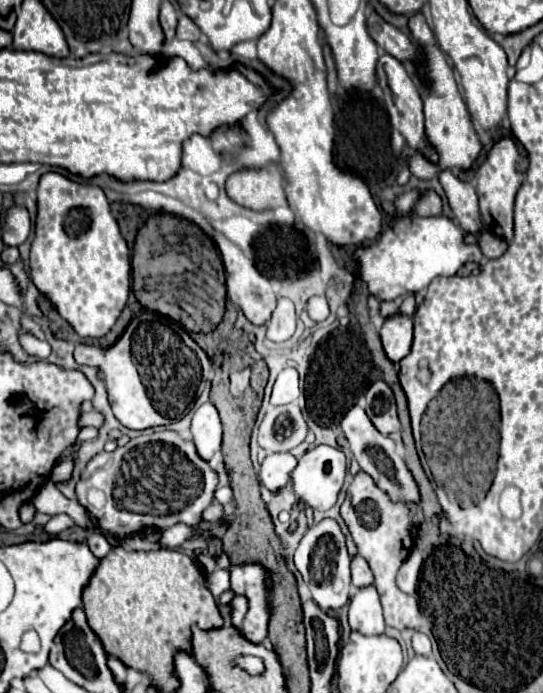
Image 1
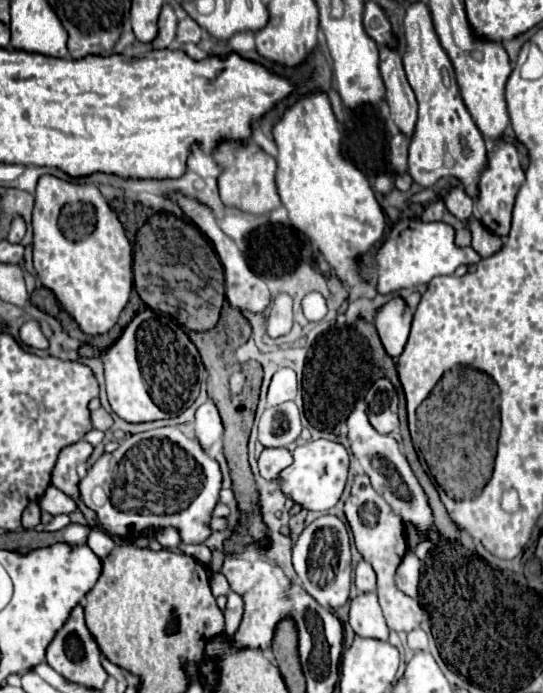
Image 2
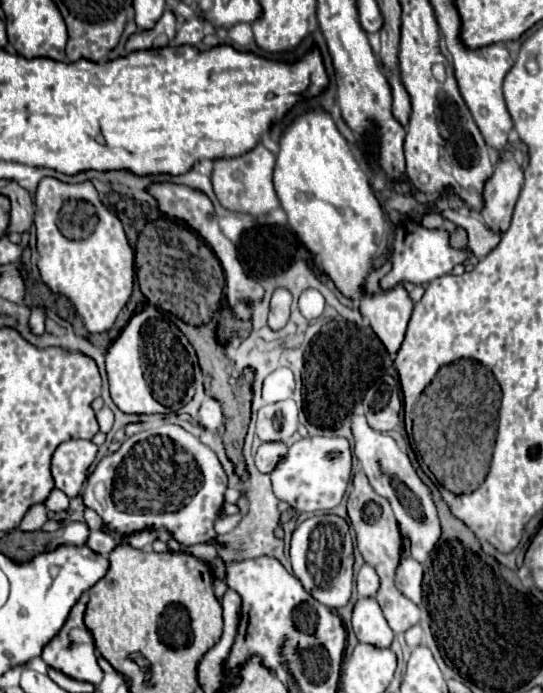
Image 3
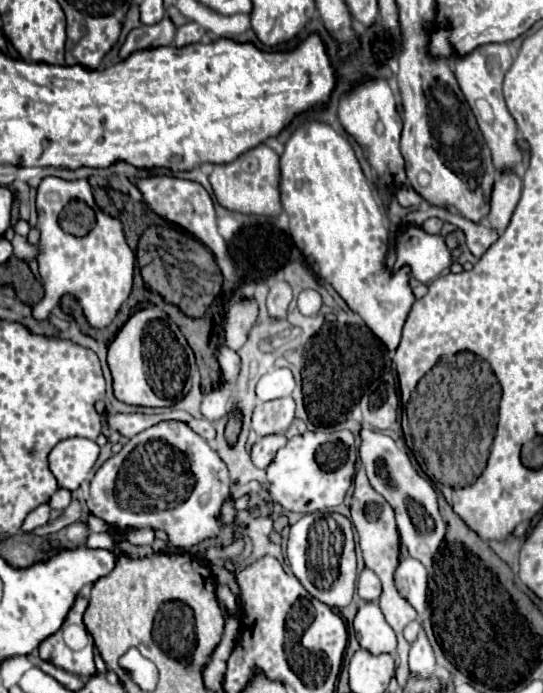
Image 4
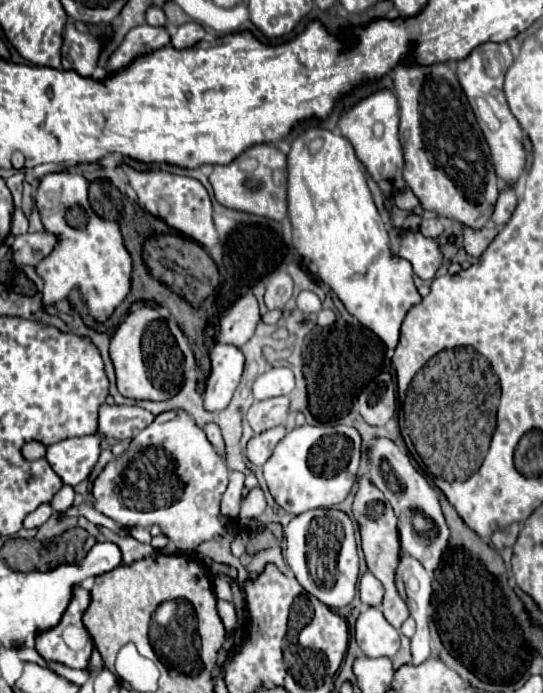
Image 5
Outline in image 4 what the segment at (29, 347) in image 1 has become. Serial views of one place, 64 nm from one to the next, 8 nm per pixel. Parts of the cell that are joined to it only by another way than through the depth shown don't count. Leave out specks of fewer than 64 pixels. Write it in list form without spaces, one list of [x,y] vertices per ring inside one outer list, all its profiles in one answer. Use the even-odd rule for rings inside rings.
[[[44,178],[38,186],[38,198],[36,198],[36,208],[38,208],[38,230],[40,230],[40,244],[38,244],[38,266],[40,266],[40,276],[42,276],[42,284],[44,284],[44,300],[40,304],[36,304],[32,308],[32,316],[42,322],[48,318],[50,310],[58,304],[62,294],[72,294],[78,304],[82,306],[82,312],[88,320],[88,324],[92,328],[106,328],[114,316],[118,314],[120,306],[126,302],[126,298],[130,296],[132,290],[132,274],[134,274],[134,254],[130,250],[130,246],[124,240],[124,232],[122,232],[122,224],[120,220],[104,214],[98,204],[94,202],[94,190],[88,184],[88,180],[60,180],[60,178]],[[74,202],[86,202],[90,206],[92,216],[86,216],[86,226],[80,226],[82,222],[76,220],[78,214],[68,214],[66,224],[74,224],[78,228],[64,228],[62,226],[62,216],[64,216],[64,206],[66,204],[74,204]]]

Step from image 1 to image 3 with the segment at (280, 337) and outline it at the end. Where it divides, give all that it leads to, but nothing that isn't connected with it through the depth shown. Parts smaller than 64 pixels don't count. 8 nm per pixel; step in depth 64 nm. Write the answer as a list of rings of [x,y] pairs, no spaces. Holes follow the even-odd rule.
[[[284,288],[274,290],[274,296],[272,296],[272,302],[270,302],[270,316],[268,316],[270,330],[278,332],[286,326],[286,322],[290,320],[290,306],[292,306],[290,292],[284,290]]]

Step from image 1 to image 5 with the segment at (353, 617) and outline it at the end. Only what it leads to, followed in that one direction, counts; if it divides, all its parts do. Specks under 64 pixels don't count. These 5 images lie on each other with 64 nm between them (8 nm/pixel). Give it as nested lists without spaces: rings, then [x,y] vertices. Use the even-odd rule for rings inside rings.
[[[364,608],[356,620],[356,642],[370,658],[394,658],[400,648],[400,634],[386,622],[380,608]]]

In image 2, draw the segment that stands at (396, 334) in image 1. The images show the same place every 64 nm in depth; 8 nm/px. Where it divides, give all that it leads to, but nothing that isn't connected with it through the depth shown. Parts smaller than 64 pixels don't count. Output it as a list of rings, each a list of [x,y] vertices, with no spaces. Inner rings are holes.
[[[394,298],[384,308],[378,310],[376,330],[388,356],[392,356],[394,360],[400,356],[400,352],[404,352],[410,324],[412,324],[412,312],[408,310],[402,298]]]

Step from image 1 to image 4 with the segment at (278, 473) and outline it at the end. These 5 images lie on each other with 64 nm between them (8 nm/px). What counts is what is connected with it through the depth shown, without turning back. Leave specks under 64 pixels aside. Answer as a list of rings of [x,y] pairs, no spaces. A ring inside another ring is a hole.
[[[274,434],[274,436],[264,436],[264,438],[260,438],[254,446],[252,446],[252,462],[258,466],[258,468],[268,468],[270,466],[270,462],[274,460],[274,456],[276,456],[276,452],[280,450],[280,448],[284,448],[284,444],[286,444],[288,440],[286,440],[286,436],[278,436],[278,434]]]

